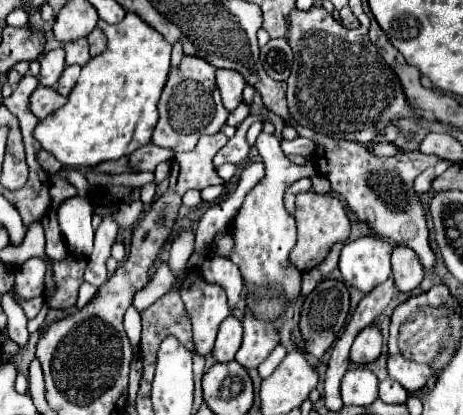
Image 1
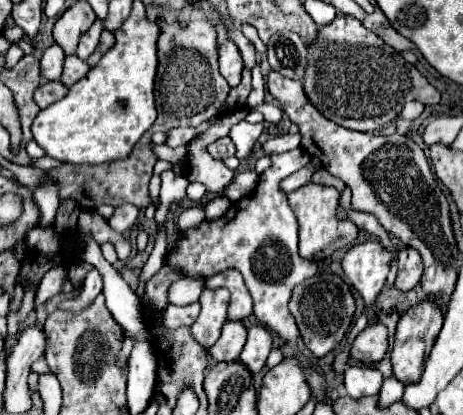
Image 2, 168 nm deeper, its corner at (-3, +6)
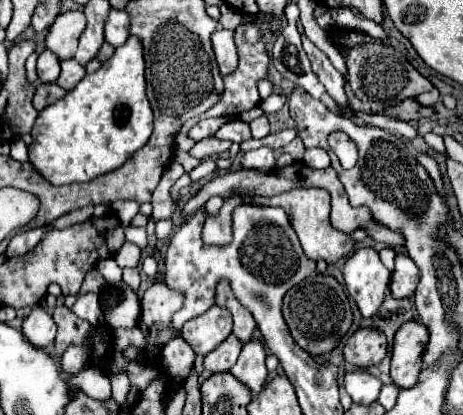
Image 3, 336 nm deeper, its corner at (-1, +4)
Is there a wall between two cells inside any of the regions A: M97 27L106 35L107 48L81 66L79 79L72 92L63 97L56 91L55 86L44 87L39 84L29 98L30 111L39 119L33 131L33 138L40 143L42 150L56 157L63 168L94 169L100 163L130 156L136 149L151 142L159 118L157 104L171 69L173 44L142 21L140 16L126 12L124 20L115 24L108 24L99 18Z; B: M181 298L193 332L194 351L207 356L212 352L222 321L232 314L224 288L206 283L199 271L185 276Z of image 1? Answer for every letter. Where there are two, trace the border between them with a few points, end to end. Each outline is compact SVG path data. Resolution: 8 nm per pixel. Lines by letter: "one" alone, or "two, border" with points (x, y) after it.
A: two, border (67, 97), (63, 105), (39, 121)
B: one

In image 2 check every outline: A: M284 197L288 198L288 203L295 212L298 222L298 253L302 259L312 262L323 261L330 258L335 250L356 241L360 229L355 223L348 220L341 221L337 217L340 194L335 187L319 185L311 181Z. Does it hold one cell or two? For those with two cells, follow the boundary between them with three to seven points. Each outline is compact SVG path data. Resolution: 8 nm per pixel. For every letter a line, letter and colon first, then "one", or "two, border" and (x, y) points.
A: one

